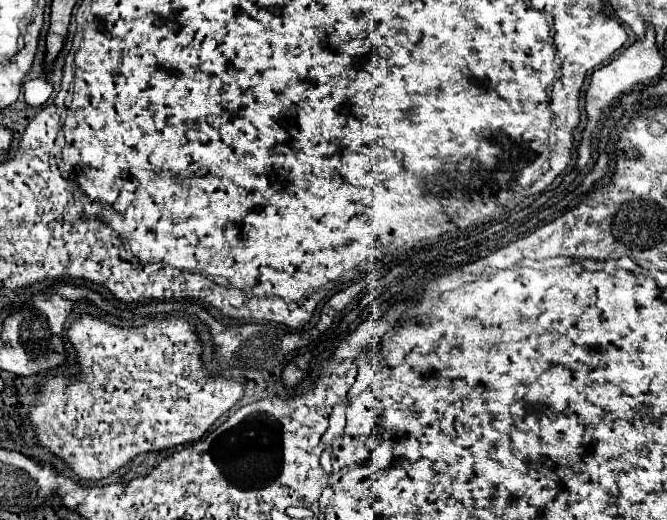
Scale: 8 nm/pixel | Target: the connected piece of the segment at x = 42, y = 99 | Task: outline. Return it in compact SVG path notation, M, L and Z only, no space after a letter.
M28 80L24 82L24 98L30 106L42 106L52 94L52 84L46 80Z

